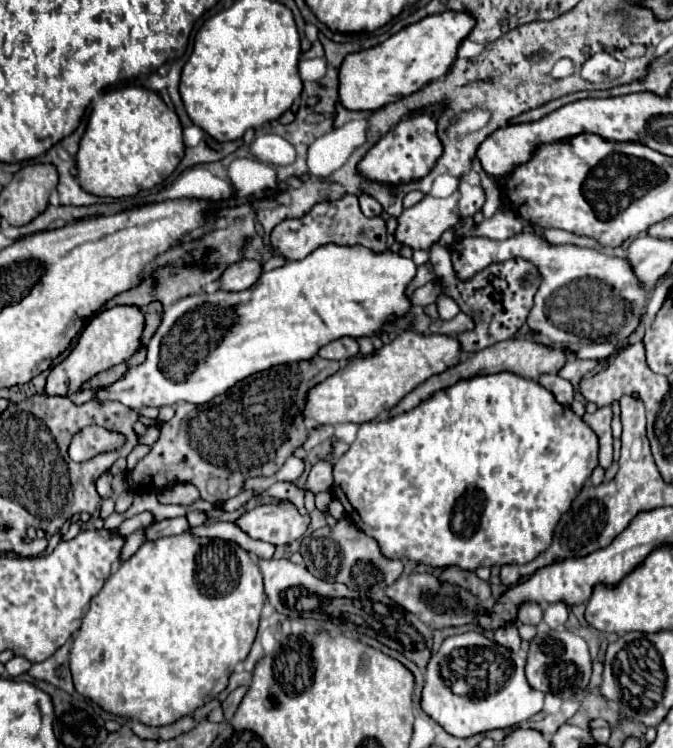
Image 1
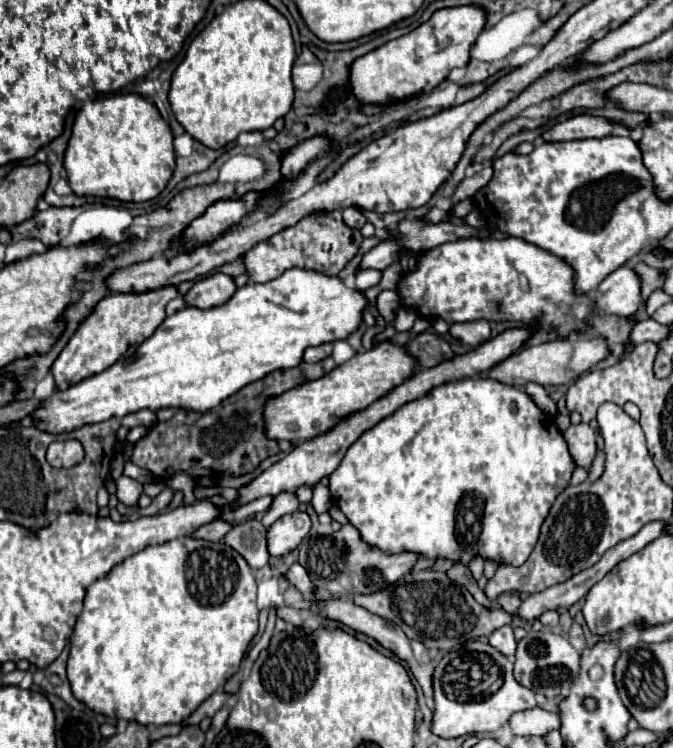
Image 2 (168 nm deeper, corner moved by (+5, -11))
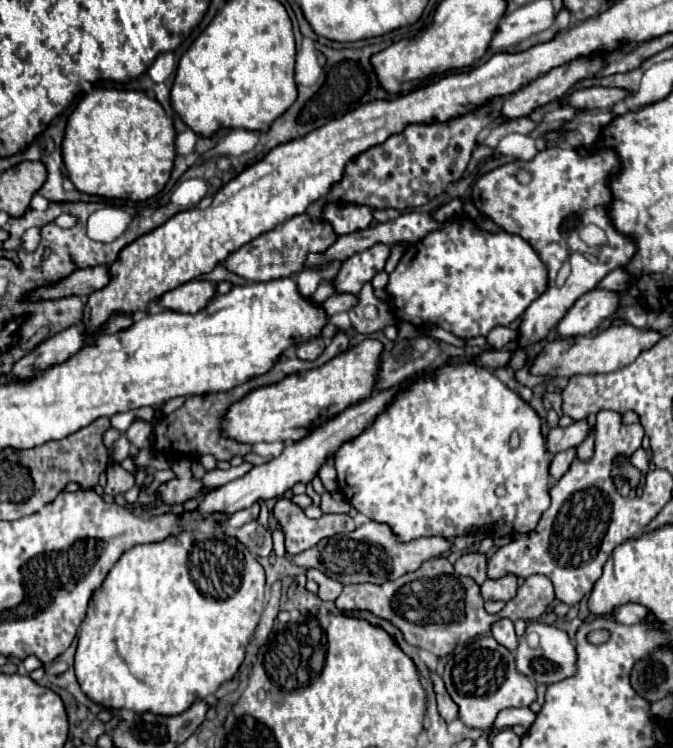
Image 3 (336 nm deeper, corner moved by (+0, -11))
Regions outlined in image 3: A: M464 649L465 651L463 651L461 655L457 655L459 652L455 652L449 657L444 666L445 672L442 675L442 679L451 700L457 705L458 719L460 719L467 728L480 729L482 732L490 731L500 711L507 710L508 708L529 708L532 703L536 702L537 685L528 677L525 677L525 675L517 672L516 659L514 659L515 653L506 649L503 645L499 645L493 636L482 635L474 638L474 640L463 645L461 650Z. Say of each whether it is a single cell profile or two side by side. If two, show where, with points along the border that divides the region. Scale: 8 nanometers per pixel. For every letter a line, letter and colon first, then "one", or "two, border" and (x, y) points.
A: one

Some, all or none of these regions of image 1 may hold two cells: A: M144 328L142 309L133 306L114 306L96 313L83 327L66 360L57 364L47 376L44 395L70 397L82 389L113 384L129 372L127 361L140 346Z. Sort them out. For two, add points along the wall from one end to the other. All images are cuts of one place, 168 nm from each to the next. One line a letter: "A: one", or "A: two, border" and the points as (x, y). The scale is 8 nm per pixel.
A: two, border (126, 362), (122, 361), (96, 373), (83, 387)

